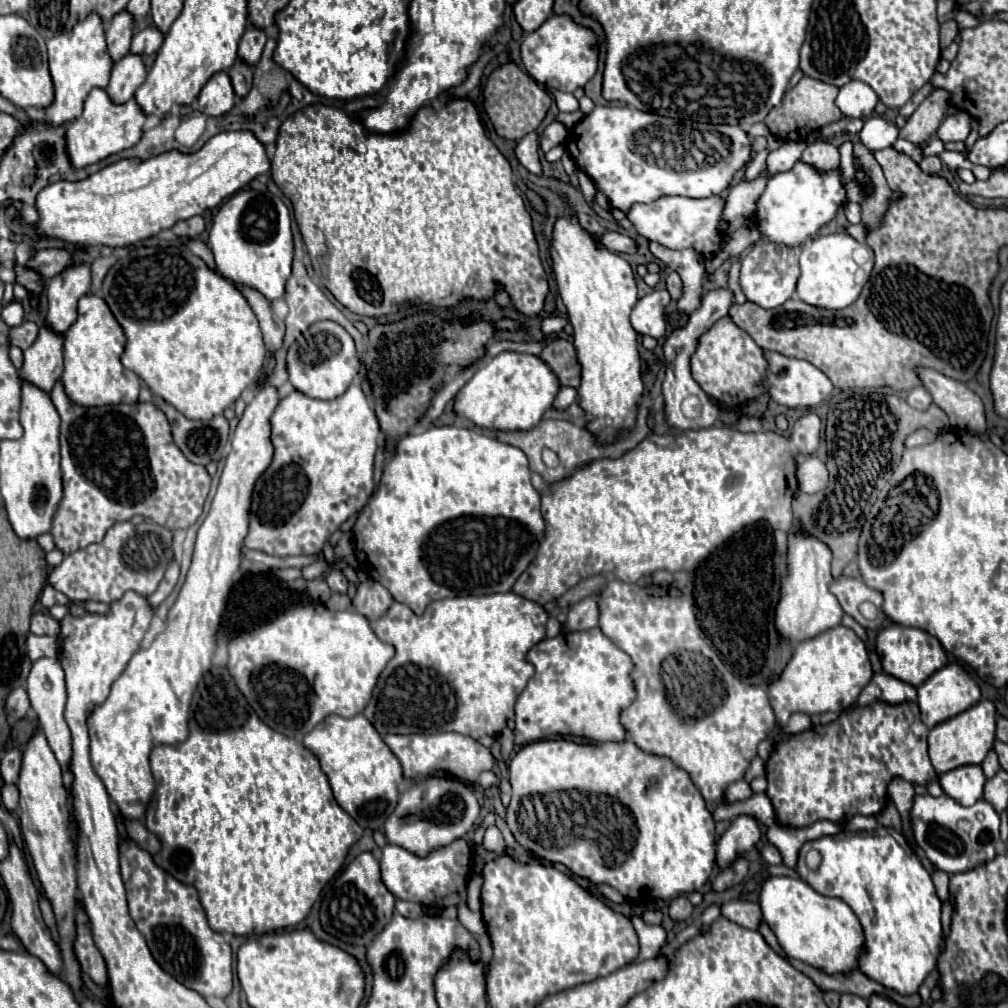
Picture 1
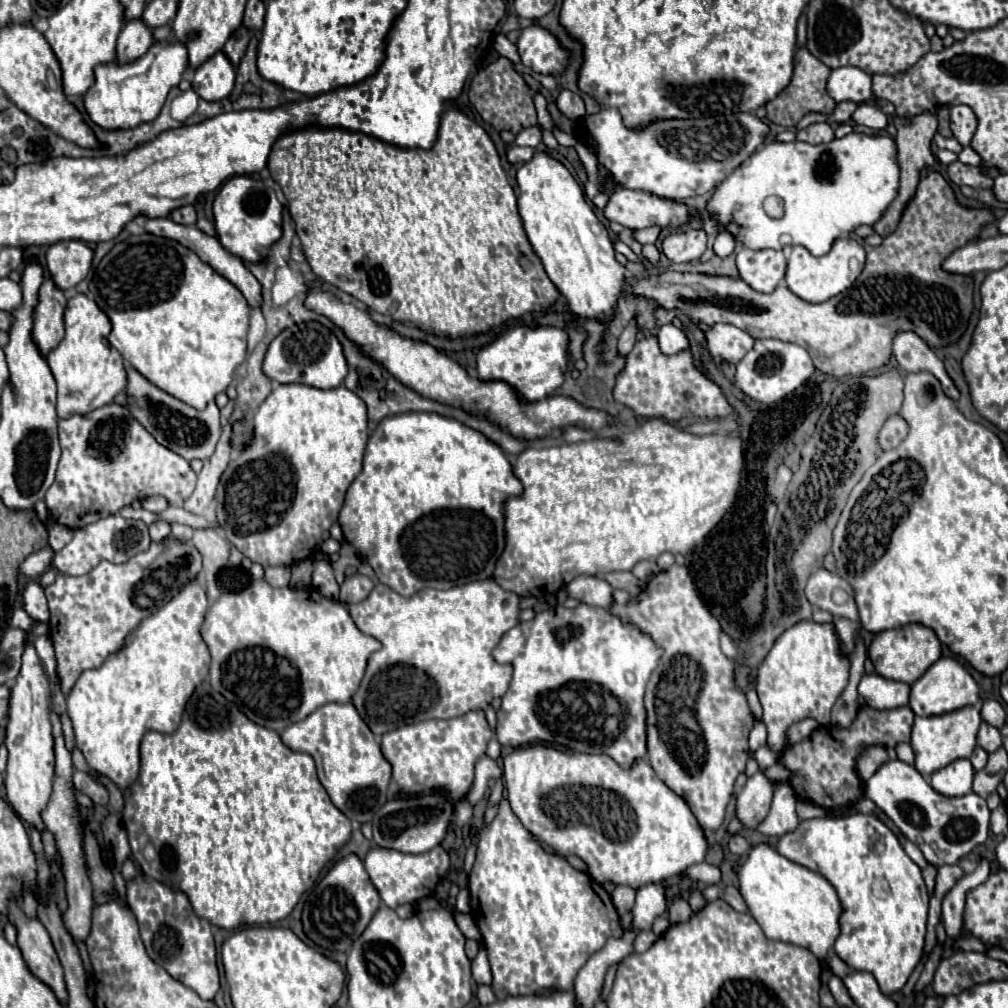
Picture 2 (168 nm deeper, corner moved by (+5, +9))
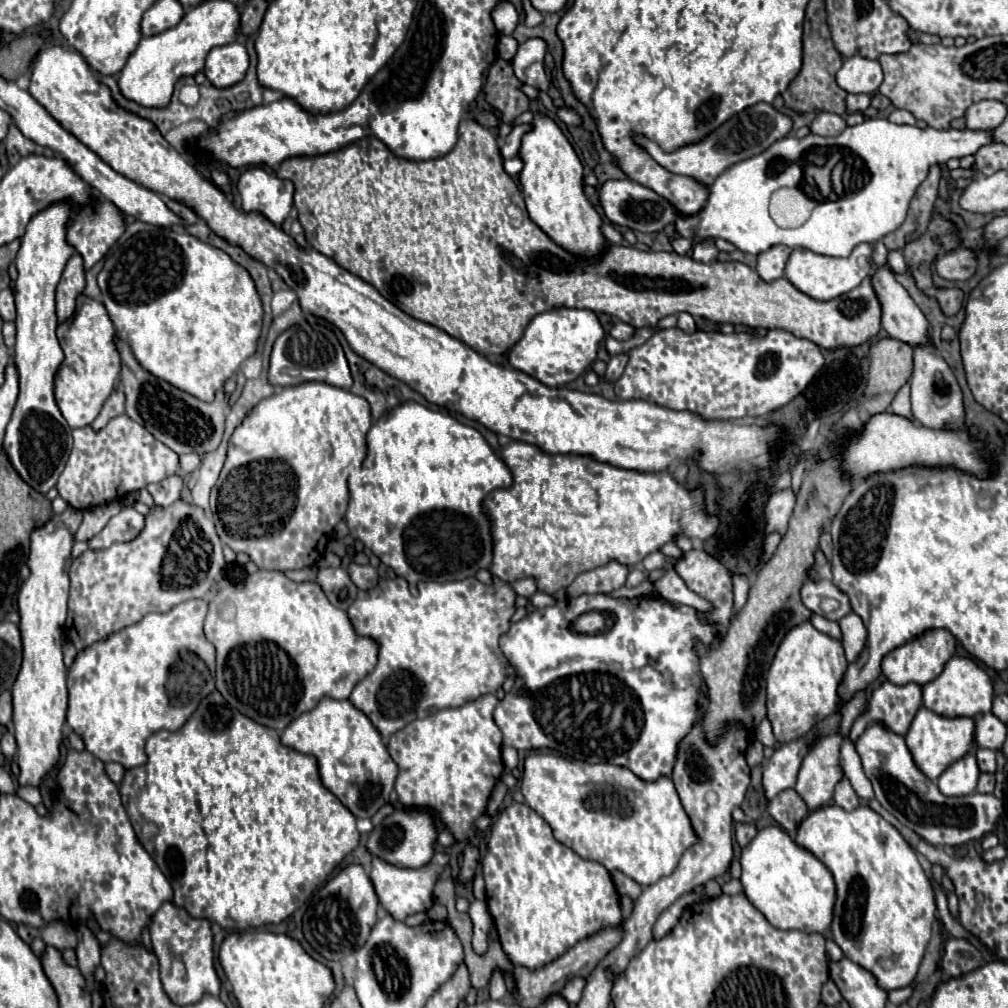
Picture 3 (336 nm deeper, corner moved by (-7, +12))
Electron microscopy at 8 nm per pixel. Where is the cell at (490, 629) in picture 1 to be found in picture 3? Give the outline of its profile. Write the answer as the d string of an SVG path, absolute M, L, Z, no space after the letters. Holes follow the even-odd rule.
M396 577L382 579L382 585L378 583L372 591L360 591L348 615L360 635L374 637L380 643L380 653L376 669L356 685L350 701L368 715L386 741L414 719L424 719L440 709L462 707L482 695L496 693L508 677L514 677L514 667L498 647L498 639L508 631L514 611L516 593L498 577L492 577L490 585L480 583L476 577L456 583L420 583L416 595L408 591L404 579Z

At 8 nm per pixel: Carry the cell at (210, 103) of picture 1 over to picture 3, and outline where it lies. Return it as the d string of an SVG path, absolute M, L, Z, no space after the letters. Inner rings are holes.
M238 41L214 47L206 57L204 75L218 89L228 89L240 83L248 69L248 53Z

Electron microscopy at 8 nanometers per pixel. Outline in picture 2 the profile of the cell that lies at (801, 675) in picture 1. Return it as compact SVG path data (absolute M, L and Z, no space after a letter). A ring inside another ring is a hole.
M802 620L782 632L758 668L756 680L770 748L780 750L786 744L786 730L804 718L814 718L822 726L830 724L830 710L848 684L848 672L850 662L840 656L840 640L832 624Z

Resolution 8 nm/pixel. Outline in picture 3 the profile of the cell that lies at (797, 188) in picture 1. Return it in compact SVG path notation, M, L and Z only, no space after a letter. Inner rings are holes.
M874 117L860 125L846 127L838 137L810 133L798 139L786 135L778 143L792 145L780 147L774 159L768 159L768 151L764 151L728 167L710 187L704 207L696 215L676 219L676 235L696 241L722 237L740 251L754 255L772 245L788 245L808 247L828 257L848 257L858 243L874 243L878 237L900 227L906 219L910 199L916 187L926 179L930 165L942 165L952 157L974 155L980 145L992 143L992 131L918 129ZM780 187L814 189L816 207L804 225L782 229L772 221L768 203L770 195Z

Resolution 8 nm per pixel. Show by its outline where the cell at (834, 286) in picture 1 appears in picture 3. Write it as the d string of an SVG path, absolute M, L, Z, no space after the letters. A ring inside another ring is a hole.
M860 243L854 247L854 251L844 257L844 259L838 259L838 257L826 257L826 255L818 255L814 251L808 251L808 249L794 249L790 259L788 259L788 265L786 265L786 279L796 287L800 289L802 293L810 295L812 299L818 299L818 301L830 301L830 299L836 299L848 291L852 291L854 287L858 287L862 283L862 279L866 279L872 271L872 247L868 243Z

